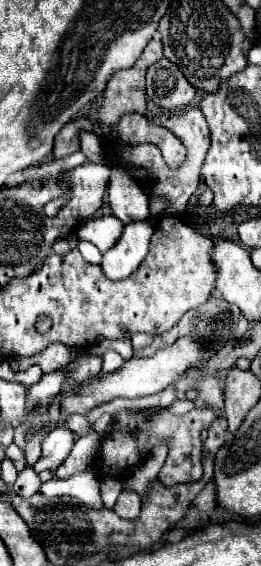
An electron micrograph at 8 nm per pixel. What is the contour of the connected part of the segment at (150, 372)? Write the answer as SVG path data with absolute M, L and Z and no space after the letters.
M181 337L177 339L171 347L157 351L153 357L147 359L139 359L139 357L131 357L129 361L123 363L123 367L103 379L93 379L89 383L89 387L77 397L77 395L65 395L61 401L61 407L65 413L87 413L91 407L111 401L115 397L141 397L141 395L153 395L159 393L161 389L165 389L167 385L171 385L175 381L177 375L183 375L189 367L193 367L199 359L203 357L203 347L201 347L201 339L195 337Z

